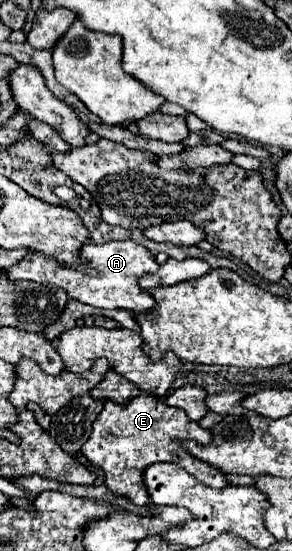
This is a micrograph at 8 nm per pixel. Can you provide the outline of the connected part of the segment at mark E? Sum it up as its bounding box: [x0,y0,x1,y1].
[82,392,228,506]

